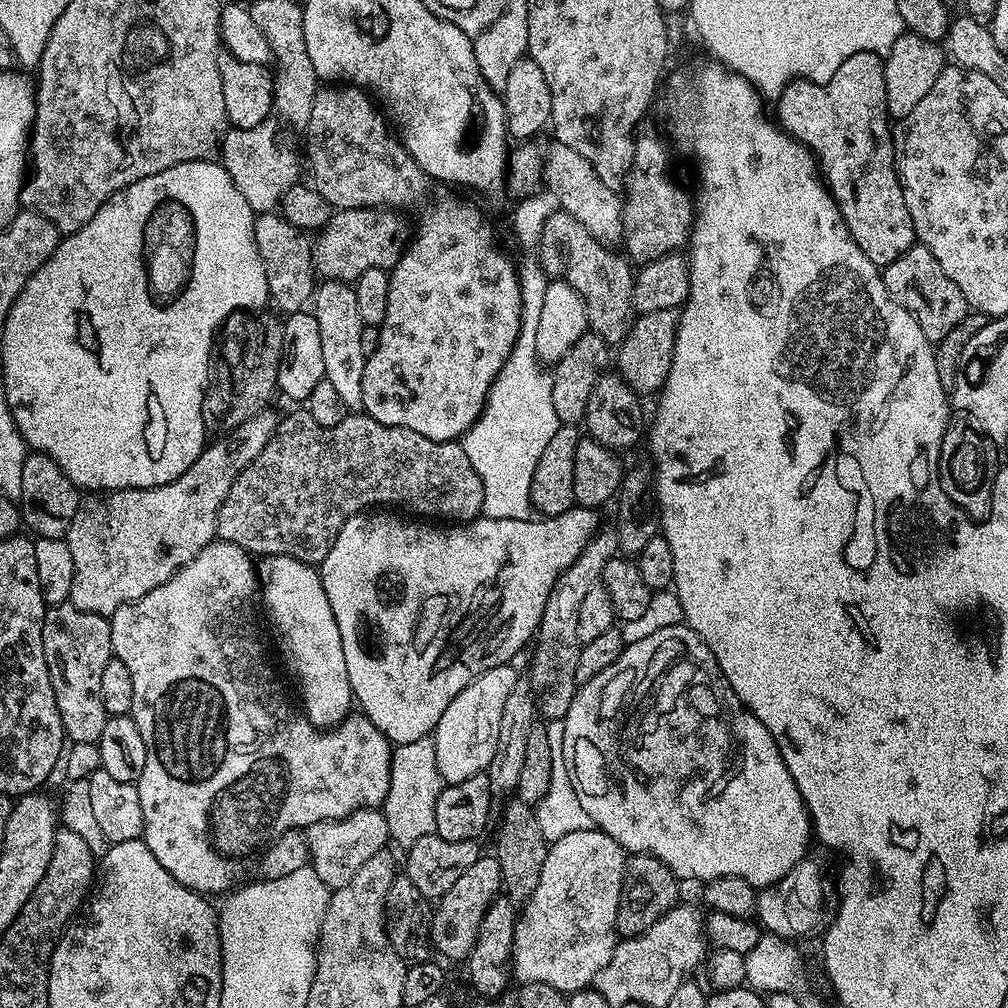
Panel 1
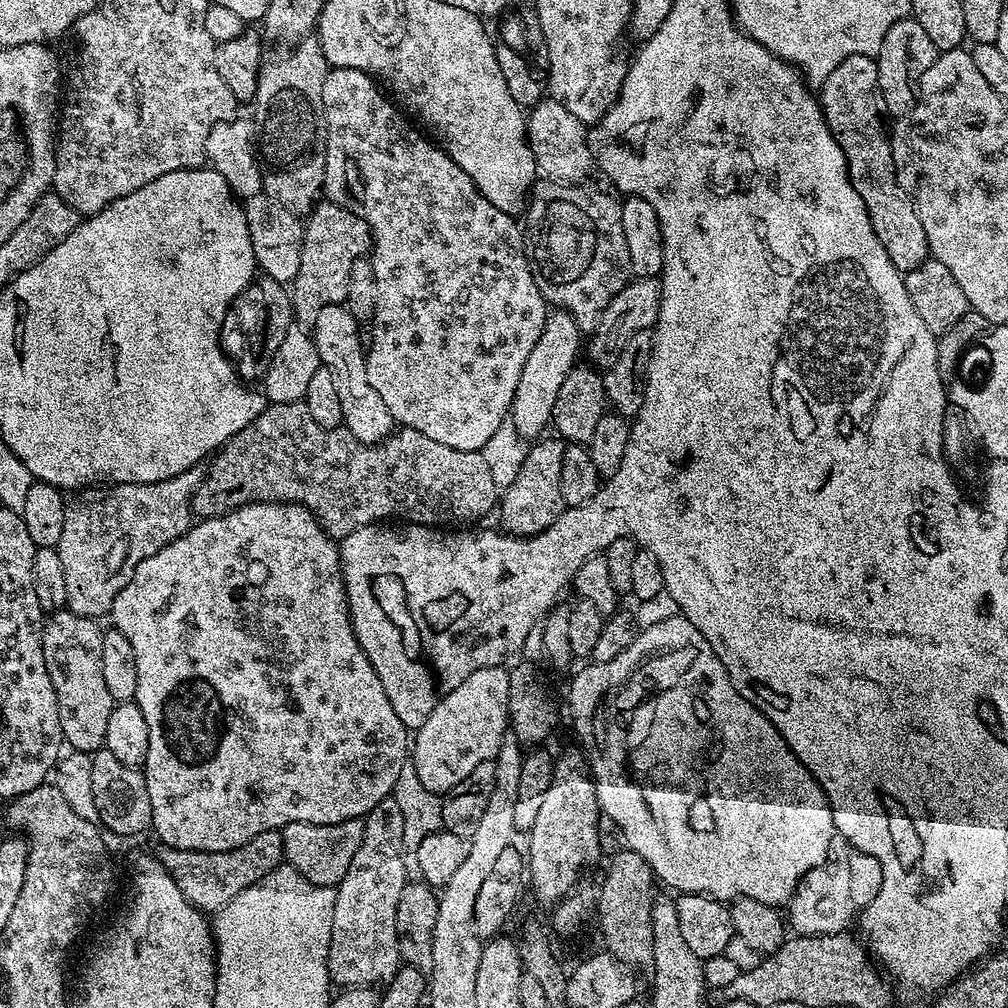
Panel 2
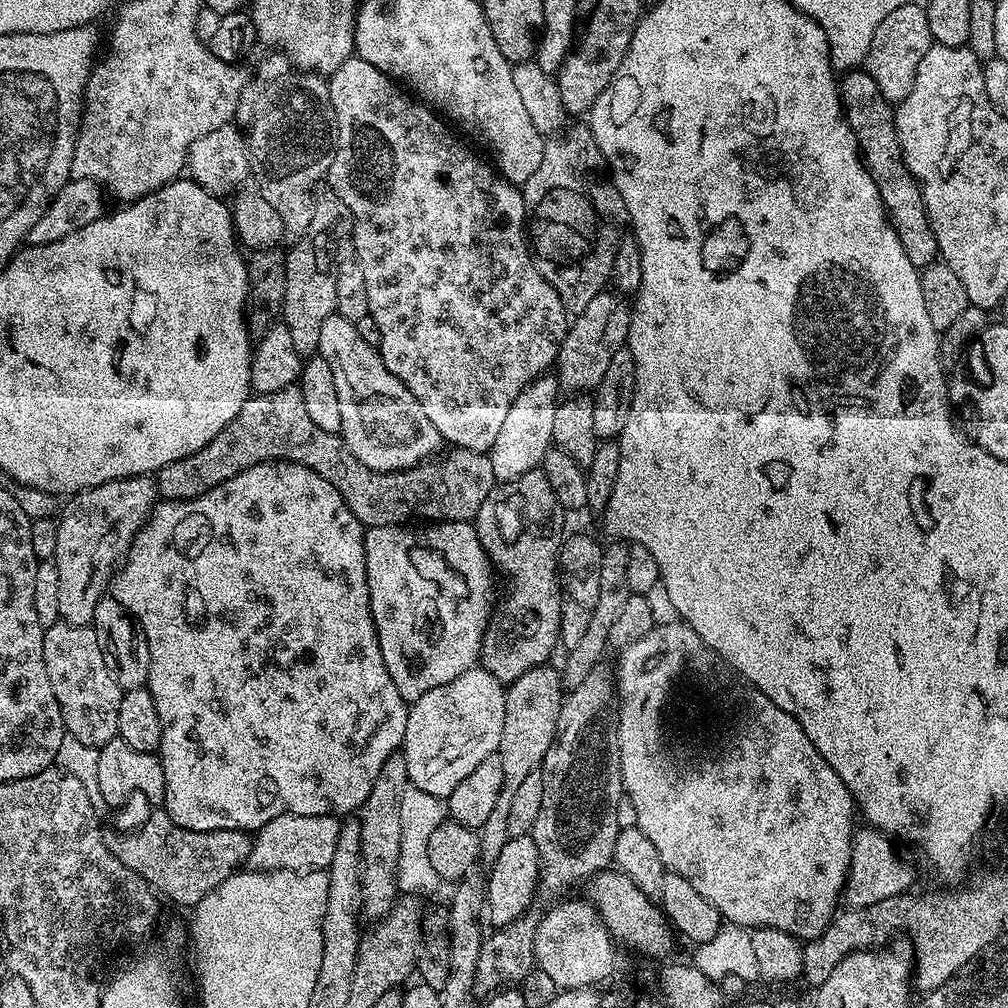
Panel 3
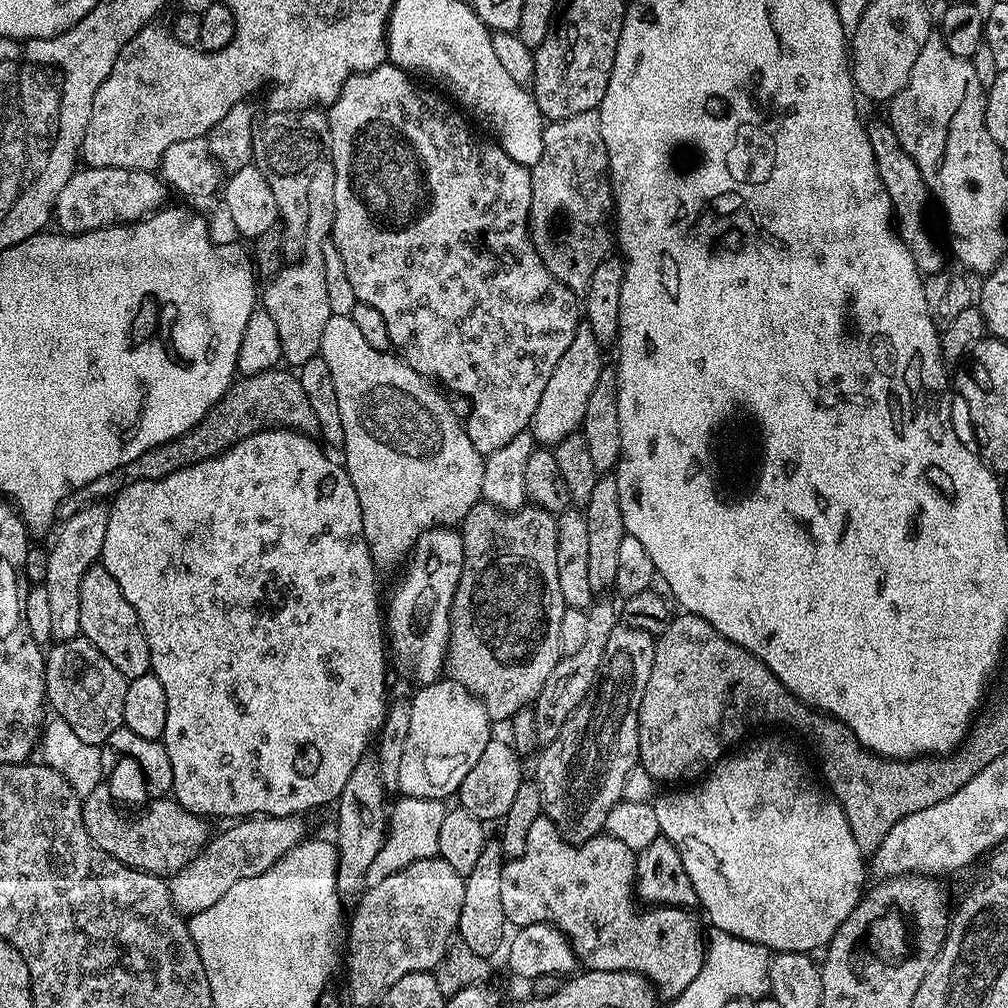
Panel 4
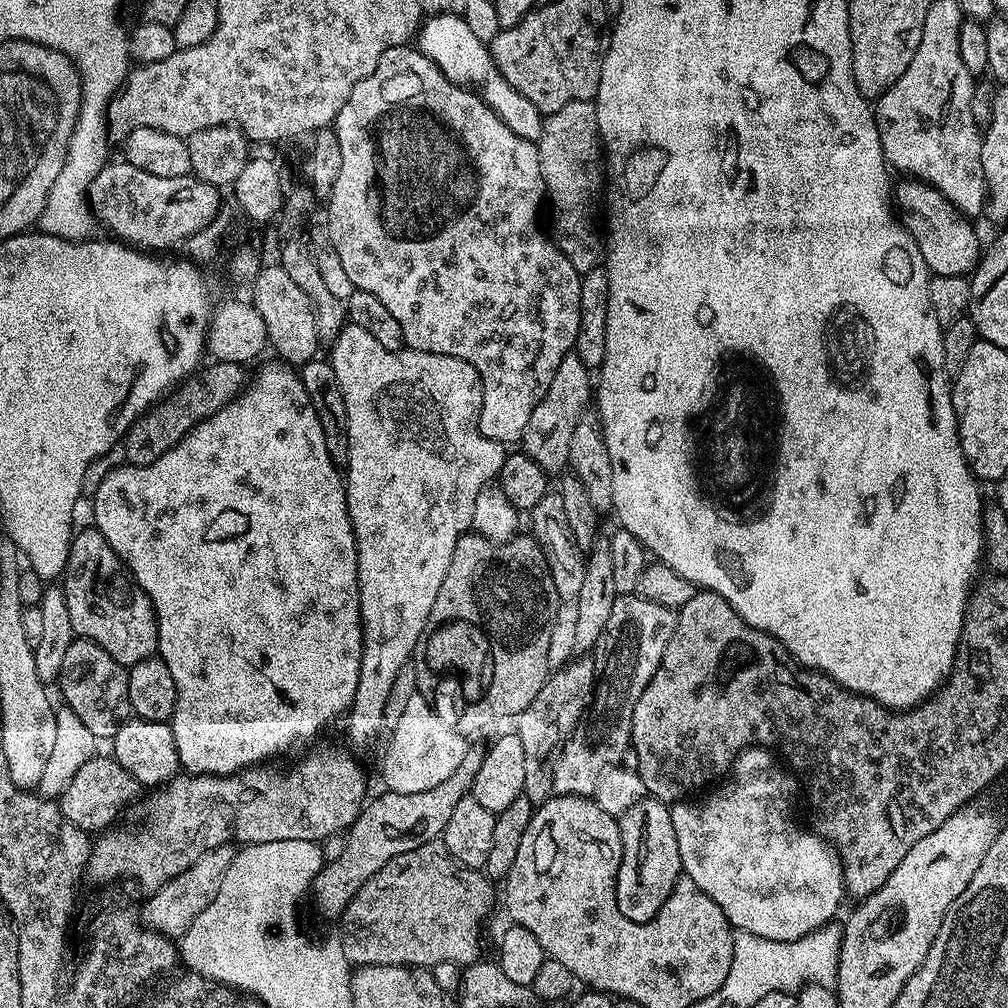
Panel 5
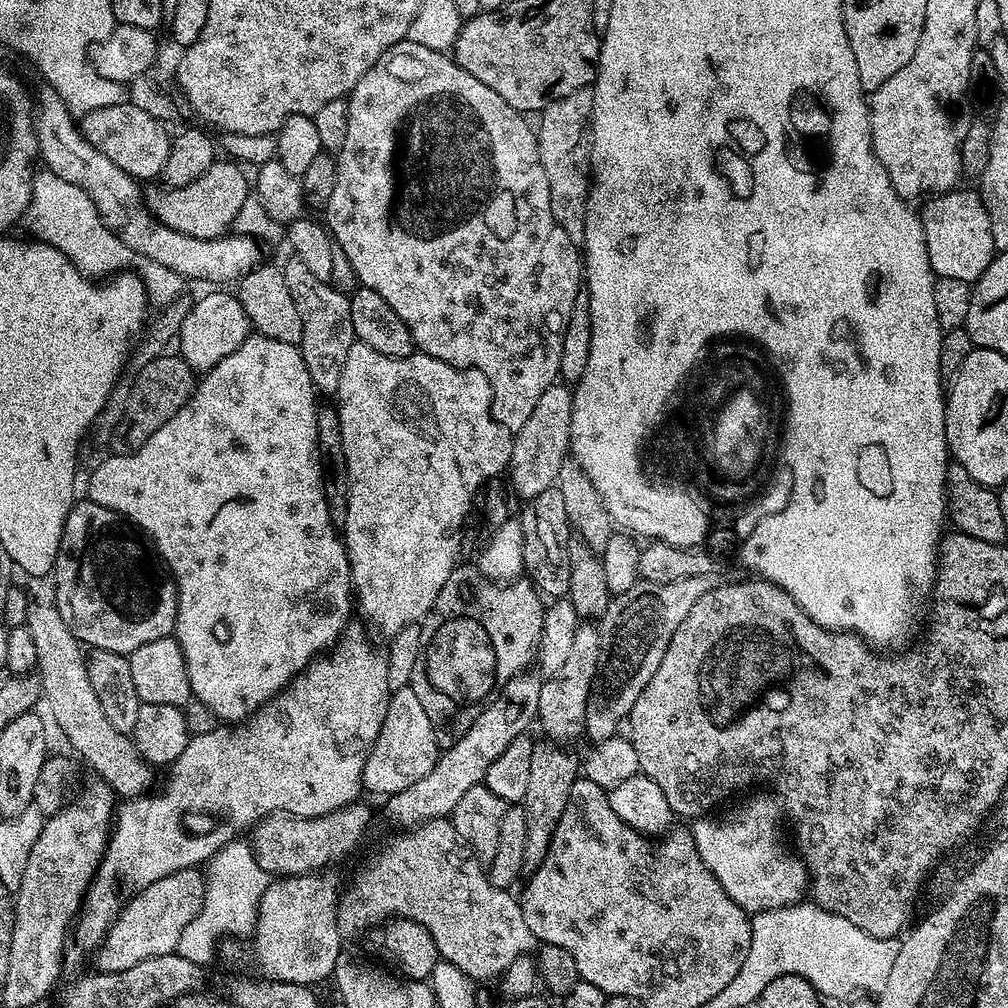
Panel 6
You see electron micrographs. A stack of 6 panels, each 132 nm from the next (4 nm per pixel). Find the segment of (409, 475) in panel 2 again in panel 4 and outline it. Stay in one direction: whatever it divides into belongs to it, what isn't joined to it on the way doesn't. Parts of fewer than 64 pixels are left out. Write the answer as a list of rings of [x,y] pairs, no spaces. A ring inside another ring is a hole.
[[[277,366],[269,372],[237,379],[197,428],[190,429],[177,440],[143,452],[134,465],[135,475],[142,480],[166,478],[166,474],[174,474],[174,470],[182,470],[186,466],[214,458],[242,438],[267,428],[291,428],[294,432],[305,434],[315,433],[318,429],[318,418],[314,418],[314,410],[310,410],[306,390],[302,390],[302,382],[295,371]]]

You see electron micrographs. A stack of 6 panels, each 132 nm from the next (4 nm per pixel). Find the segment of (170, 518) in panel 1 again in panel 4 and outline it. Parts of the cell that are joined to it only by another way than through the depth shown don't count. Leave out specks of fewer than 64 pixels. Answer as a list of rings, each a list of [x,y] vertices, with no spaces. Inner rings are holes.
[[[85,503],[70,519],[59,525],[60,533],[56,536],[52,548],[47,549],[46,578],[42,587],[49,595],[52,620],[53,641],[74,640],[81,635],[80,619],[82,606],[82,580],[86,570],[90,570],[100,560],[102,546],[106,542],[109,505]]]

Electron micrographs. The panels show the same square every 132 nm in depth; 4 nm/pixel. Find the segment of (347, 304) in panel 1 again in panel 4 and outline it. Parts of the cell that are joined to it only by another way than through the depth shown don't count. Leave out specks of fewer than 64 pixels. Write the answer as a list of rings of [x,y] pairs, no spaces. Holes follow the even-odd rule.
[[[333,315],[326,322],[319,356],[330,366],[330,378],[334,378],[334,394],[338,394],[338,414],[342,414],[344,431],[342,466],[358,494],[358,506],[362,506],[362,530],[372,560],[377,566],[403,561],[421,532],[459,525],[464,515],[481,503],[484,456],[474,450],[468,429],[461,417],[460,420],[456,417],[449,397],[399,356],[391,351],[374,350],[350,316]]]

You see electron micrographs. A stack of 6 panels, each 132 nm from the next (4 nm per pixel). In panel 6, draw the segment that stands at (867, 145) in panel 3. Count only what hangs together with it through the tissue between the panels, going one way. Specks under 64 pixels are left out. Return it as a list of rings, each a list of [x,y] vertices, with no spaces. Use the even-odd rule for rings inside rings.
[[[953,190],[925,199],[924,209],[919,209],[918,215],[933,273],[939,278],[958,278],[972,284],[983,274],[986,266],[990,266],[997,251],[994,234],[990,234],[990,214],[986,214],[979,191],[960,191]]]

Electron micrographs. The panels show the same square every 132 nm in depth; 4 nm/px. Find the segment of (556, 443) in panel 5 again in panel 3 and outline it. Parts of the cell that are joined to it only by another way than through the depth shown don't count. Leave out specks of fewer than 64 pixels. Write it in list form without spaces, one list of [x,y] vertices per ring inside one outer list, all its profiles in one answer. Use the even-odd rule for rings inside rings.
[[[615,291],[600,292],[569,323],[568,333],[564,336],[554,365],[554,375],[565,393],[584,394],[595,390],[602,378],[606,378],[610,358],[614,358],[614,354],[627,345],[632,309],[629,301],[624,300],[627,299]]]

